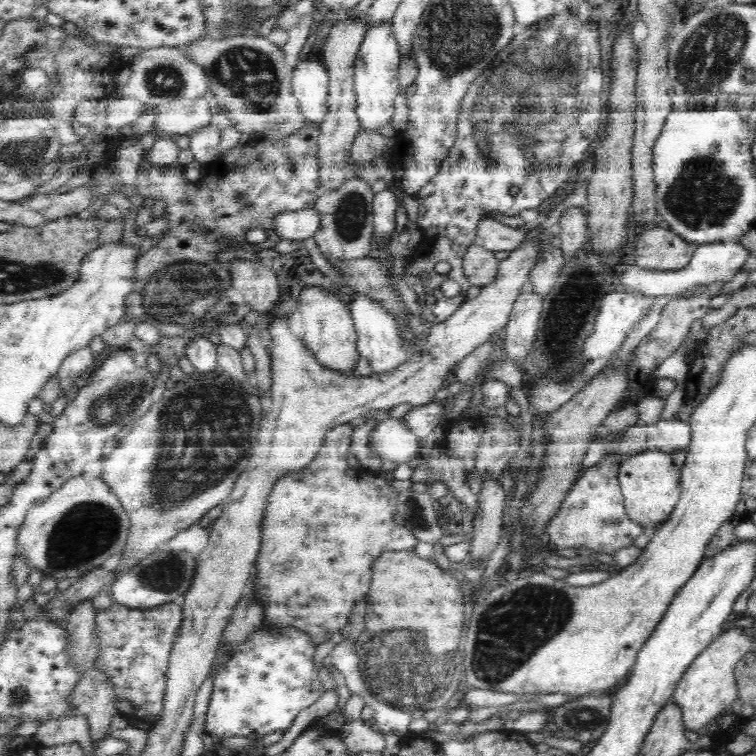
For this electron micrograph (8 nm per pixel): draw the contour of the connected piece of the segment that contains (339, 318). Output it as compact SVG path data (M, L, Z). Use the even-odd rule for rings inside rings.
M308 285L302 289L297 306L298 322L301 325L306 346L314 358L318 359L327 370L336 370L341 374L356 375L356 366L360 356L357 351L357 334L352 320L349 302L342 302L340 296L332 290L320 286Z

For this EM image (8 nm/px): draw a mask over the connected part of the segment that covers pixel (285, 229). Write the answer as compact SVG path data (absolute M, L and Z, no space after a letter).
M313 208L279 212L273 220L276 234L284 240L299 240L314 236L319 229L318 214Z

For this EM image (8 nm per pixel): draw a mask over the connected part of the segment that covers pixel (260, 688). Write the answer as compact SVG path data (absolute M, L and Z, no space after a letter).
M290 625L274 631L270 627L258 626L238 652L226 660L214 677L208 710L205 716L205 731L210 735L261 737L274 733L274 730L288 730L302 710L312 706L322 694L324 687L318 679L320 673L314 663L316 647L308 633Z

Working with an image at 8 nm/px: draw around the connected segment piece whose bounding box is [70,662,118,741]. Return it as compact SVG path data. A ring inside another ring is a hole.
M95 662L78 682L70 700L78 707L79 714L86 715L93 741L99 741L111 734L110 722L118 713L116 697L108 677L102 669L98 669Z

